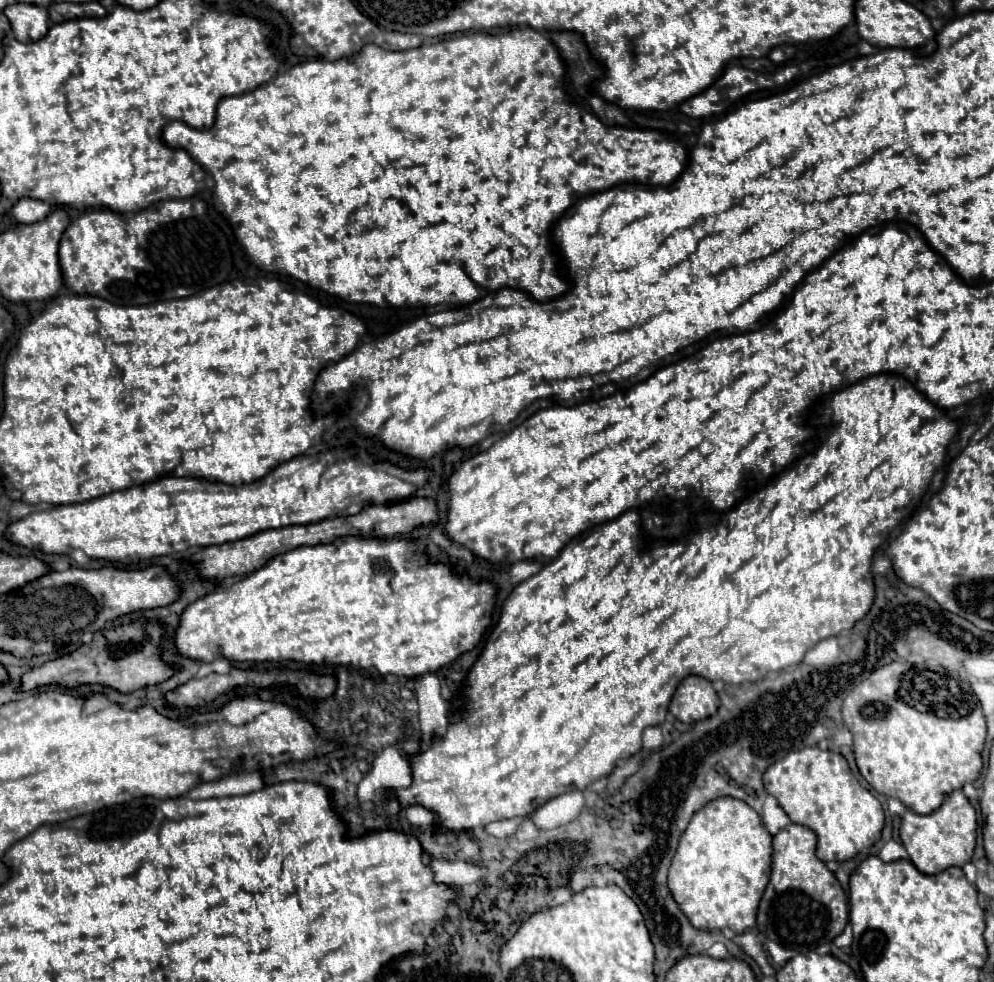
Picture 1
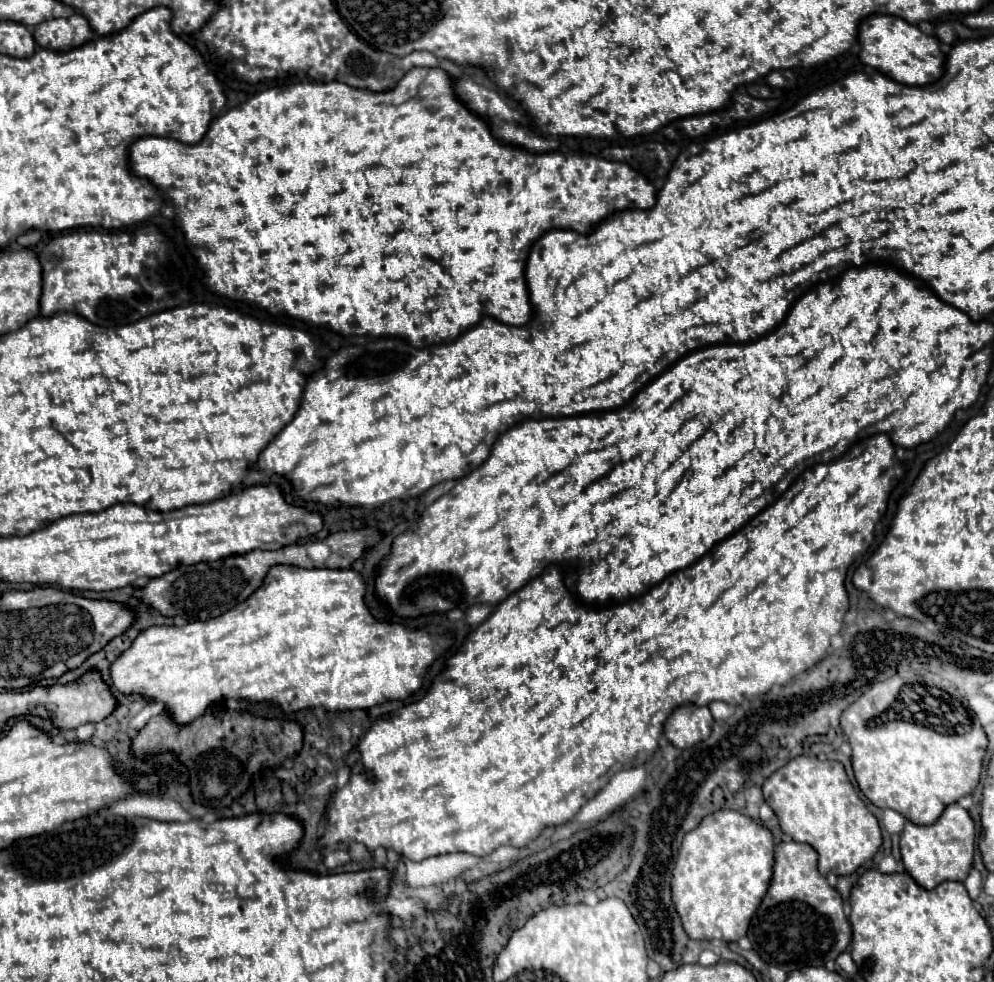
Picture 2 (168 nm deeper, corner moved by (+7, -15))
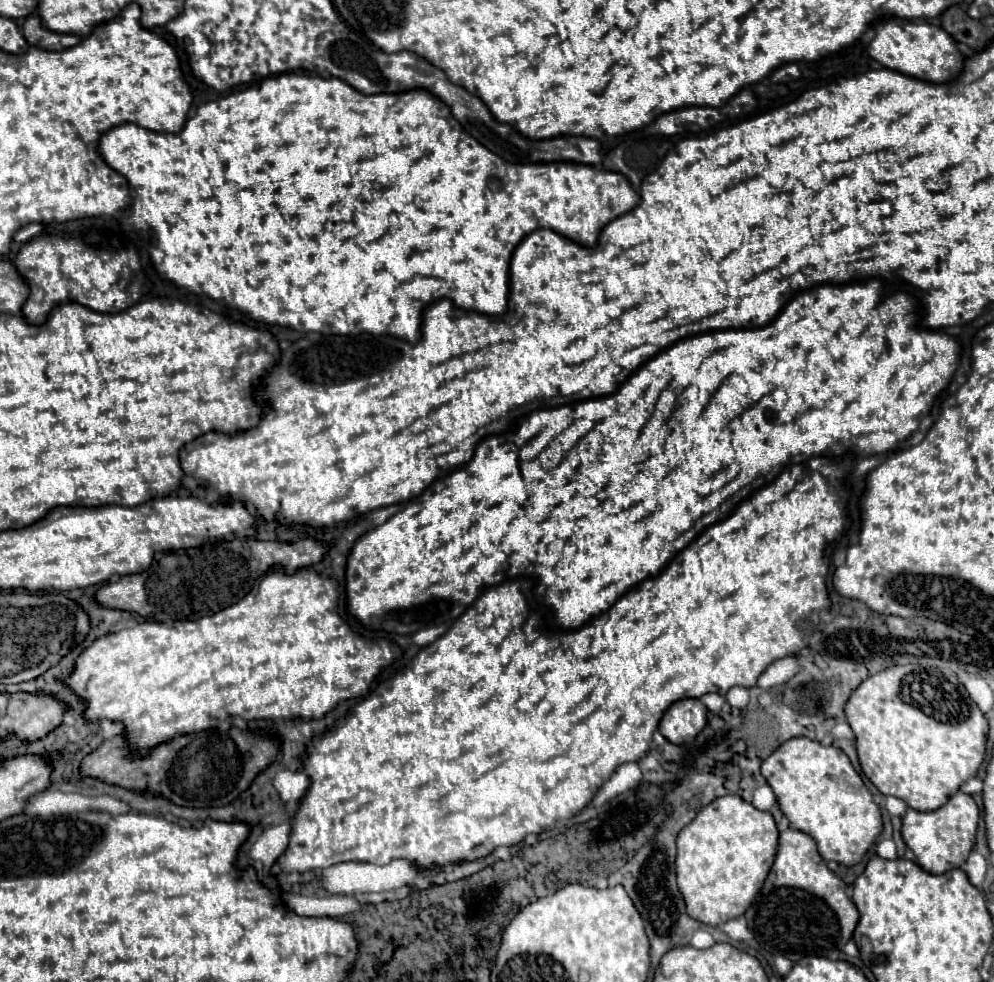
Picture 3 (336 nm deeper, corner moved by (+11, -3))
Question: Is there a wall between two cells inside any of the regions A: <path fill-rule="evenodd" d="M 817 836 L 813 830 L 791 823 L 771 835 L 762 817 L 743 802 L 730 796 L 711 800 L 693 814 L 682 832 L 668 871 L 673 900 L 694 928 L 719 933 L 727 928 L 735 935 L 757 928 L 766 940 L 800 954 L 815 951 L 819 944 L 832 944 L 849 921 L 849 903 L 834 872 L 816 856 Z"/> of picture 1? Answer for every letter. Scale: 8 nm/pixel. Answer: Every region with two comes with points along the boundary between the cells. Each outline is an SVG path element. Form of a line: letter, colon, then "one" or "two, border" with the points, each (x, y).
A: two, border (773, 835), (771, 838), (770, 874), (757, 907), (756, 926)

